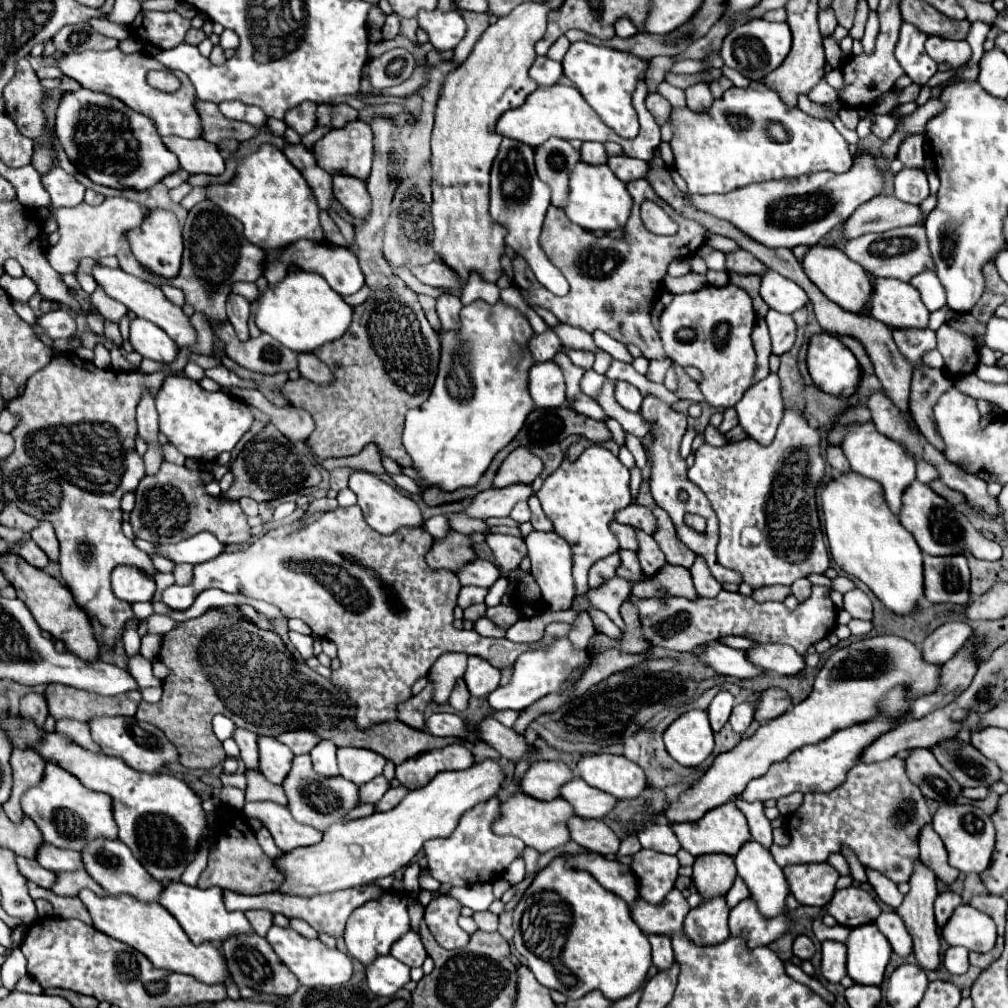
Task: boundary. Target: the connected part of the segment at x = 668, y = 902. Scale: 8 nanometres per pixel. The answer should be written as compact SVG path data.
M673 888L659 906L651 906L649 902L643 902L643 898L637 898L631 906L631 916L647 934L679 934L689 910L683 894Z

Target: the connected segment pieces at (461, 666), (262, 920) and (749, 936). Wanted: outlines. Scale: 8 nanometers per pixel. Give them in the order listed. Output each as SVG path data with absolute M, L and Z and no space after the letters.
M447 652L433 664L429 672L429 680L433 682L433 696L435 704L447 704L455 682L467 670L467 656L465 653Z
M249 910L249 912L245 912L245 918L249 920L251 928L259 936L265 936L269 926L273 926L273 914L267 910Z
M751 898L743 900L729 912L731 936L741 936L745 930L747 948L767 946L779 936L783 936L787 928L789 928L789 918L785 914L781 918L771 918L771 922L767 922L759 914L759 910L755 910L755 902L751 902Z

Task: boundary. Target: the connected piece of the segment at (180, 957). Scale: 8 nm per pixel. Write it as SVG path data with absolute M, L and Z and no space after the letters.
M81 890L79 898L87 906L95 930L143 952L153 962L155 968L189 974L205 984L225 982L229 972L227 972L227 964L225 964L225 958L221 956L219 948L211 942L193 944L187 938L187 934L183 932L183 928L179 926L179 922L167 910L163 910L163 906L159 906L159 902L143 902L129 894L97 896L91 890Z

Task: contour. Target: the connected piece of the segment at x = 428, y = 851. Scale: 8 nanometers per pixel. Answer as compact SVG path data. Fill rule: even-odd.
M493 796L487 802L481 802L479 806L467 810L461 816L451 836L427 840L423 844L423 850L429 874L441 884L451 884L451 886L493 882L495 878L499 878L509 868L509 864L523 852L525 844L515 836L495 836L491 832L491 822L495 820L497 814L499 814L499 798Z

